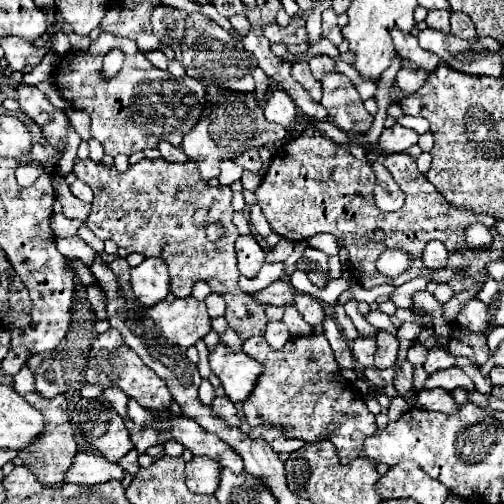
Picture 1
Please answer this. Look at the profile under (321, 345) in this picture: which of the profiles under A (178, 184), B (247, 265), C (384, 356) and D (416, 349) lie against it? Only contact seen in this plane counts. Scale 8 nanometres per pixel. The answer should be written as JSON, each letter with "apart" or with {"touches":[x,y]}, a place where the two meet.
{"A":{"touches":[253,336]},"B":"apart","C":"apart","D":"apart"}

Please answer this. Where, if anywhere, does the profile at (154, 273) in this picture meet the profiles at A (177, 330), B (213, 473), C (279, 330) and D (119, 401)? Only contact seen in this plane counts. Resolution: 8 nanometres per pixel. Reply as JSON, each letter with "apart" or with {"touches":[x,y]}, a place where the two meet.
{"A":{"touches":[155,303]},"B":"apart","C":"apart","D":"apart"}

